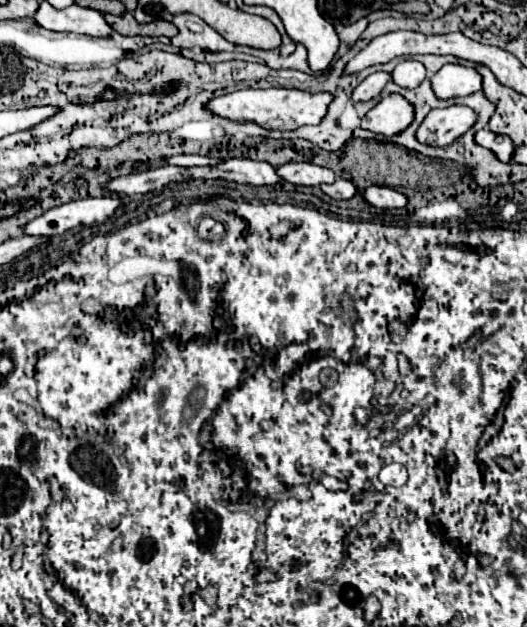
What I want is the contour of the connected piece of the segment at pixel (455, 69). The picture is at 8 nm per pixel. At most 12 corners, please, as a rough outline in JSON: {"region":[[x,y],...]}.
{"region":[[447,63],[431,75],[439,99],[483,89],[473,67]]}

